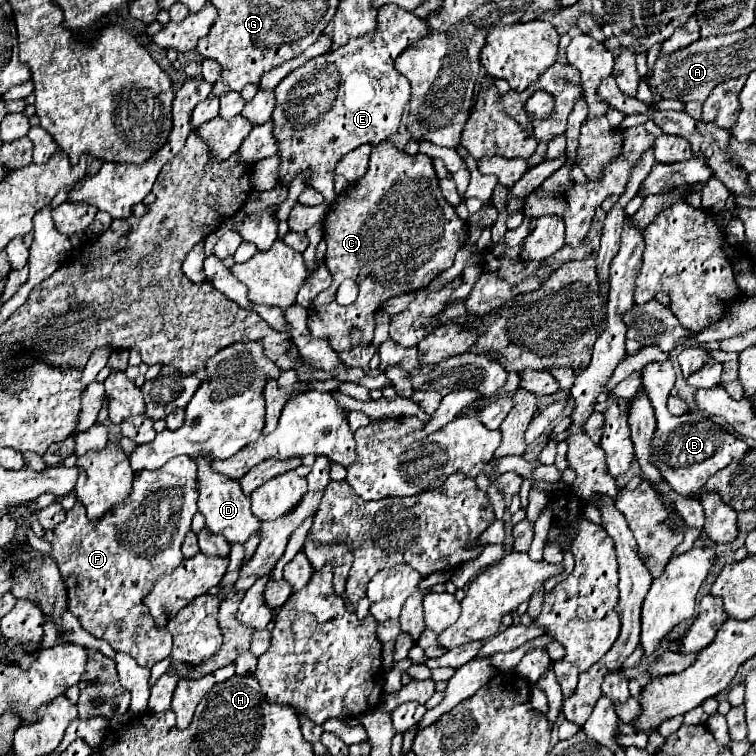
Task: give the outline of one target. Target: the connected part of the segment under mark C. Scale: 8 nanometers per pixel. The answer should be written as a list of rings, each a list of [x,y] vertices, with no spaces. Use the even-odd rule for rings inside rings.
[[[383,141],[372,148],[367,175],[343,189],[337,195],[337,203],[329,207],[323,225],[323,237],[327,243],[325,265],[333,277],[333,285],[327,291],[319,293],[309,305],[309,331],[315,339],[325,339],[329,347],[339,353],[353,349],[349,333],[355,327],[361,329],[361,345],[371,345],[375,331],[375,313],[385,307],[385,301],[403,293],[423,289],[439,273],[453,265],[457,251],[465,245],[467,223],[457,217],[455,207],[449,205],[447,199],[441,195],[439,179],[433,169],[433,159],[423,153],[405,155],[404,151],[395,148],[388,141]],[[345,279],[353,279],[359,285],[359,297],[349,307],[343,307],[335,301],[337,287]]]

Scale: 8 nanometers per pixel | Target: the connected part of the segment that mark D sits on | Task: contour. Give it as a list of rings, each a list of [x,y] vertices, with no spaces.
[[[199,455],[199,457],[195,457],[195,463],[199,467],[199,473],[197,473],[199,513],[205,517],[209,529],[217,535],[223,535],[229,543],[245,543],[249,539],[249,535],[253,535],[261,527],[261,521],[257,521],[255,515],[251,513],[251,499],[249,499],[249,495],[243,493],[241,481],[213,471],[213,467],[211,467],[213,457]]]

